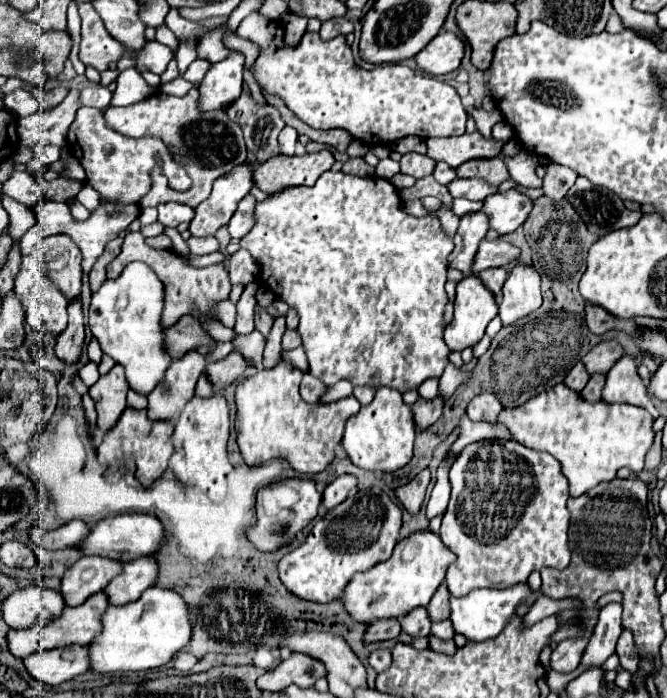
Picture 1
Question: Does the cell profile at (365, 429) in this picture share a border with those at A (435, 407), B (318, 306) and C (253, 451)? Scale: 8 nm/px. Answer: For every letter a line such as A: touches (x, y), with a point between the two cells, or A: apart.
A: touches (413, 418)
B: touches (389, 387)
C: touches (345, 425)

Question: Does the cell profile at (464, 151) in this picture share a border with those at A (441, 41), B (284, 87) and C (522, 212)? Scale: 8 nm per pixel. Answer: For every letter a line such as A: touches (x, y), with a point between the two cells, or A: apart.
A: apart
B: touches (444, 137)
C: apart

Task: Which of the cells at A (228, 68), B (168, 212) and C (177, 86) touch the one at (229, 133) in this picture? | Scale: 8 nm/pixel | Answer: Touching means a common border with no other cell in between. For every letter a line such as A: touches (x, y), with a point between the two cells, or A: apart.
A: touches (200, 108)
B: touches (176, 202)
C: touches (177, 96)

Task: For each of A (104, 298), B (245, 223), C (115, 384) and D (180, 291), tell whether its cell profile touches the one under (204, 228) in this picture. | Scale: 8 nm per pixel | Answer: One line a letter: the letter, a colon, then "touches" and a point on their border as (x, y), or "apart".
A: apart
B: touches (236, 207)
C: apart
D: apart

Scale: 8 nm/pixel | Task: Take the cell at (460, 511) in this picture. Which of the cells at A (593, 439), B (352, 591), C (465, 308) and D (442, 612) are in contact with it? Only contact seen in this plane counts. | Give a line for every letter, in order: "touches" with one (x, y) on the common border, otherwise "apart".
A: touches (551, 456)
B: touches (453, 554)
C: apart
D: touches (447, 589)

